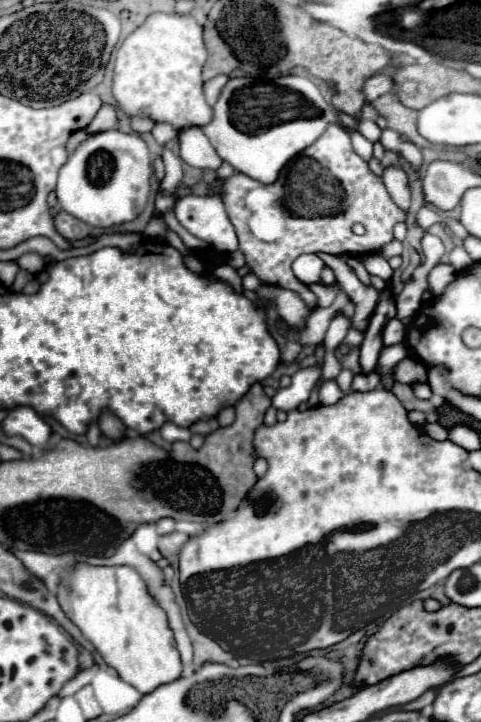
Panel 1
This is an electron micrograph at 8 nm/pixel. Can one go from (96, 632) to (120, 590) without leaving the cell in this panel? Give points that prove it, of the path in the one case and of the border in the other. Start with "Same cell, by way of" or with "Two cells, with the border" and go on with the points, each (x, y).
Same cell, by way of (123, 616)

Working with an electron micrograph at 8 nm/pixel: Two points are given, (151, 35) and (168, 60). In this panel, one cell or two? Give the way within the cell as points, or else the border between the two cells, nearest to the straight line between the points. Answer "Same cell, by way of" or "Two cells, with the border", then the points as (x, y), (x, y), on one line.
Same cell, by way of (156, 48)

